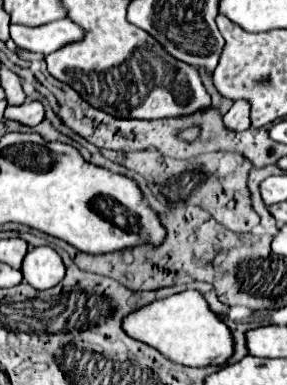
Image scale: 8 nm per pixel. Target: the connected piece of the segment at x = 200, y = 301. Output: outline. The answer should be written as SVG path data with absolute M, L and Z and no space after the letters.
M195 289L171 295L167 299L153 301L143 309L131 313L131 317L123 319L123 329L137 337L139 341L155 347L173 363L189 365L189 367L207 367L207 365L225 365L235 349L233 335L223 319L209 309L209 303Z

